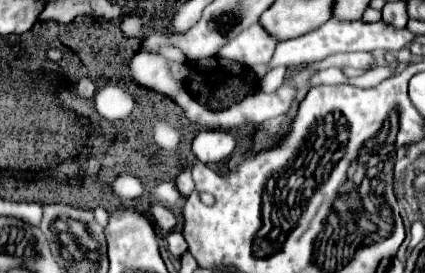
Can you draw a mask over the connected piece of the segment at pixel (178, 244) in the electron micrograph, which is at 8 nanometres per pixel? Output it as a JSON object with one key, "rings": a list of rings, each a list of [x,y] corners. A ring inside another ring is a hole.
{"rings":[[[172,231],[172,235],[168,235],[166,241],[168,241],[168,249],[170,249],[172,255],[178,255],[180,257],[182,253],[188,251],[188,245],[184,243],[184,235],[178,233],[178,231]]]}

